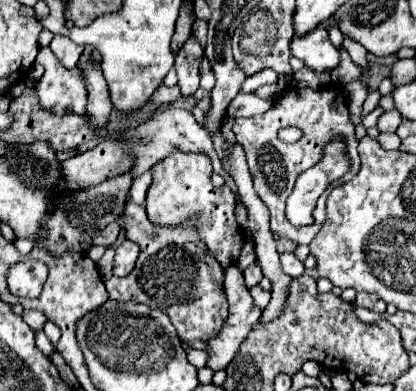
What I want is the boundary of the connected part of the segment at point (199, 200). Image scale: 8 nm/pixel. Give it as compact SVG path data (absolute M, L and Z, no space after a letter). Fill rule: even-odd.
M172 152L168 158L160 160L152 166L152 184L146 196L146 212L148 218L156 224L180 224L188 214L198 212L202 222L198 226L200 236L204 236L208 250L216 256L222 266L236 264L240 246L244 240L244 232L234 218L236 194L228 186L216 188L212 184L212 164L206 154L194 152Z

